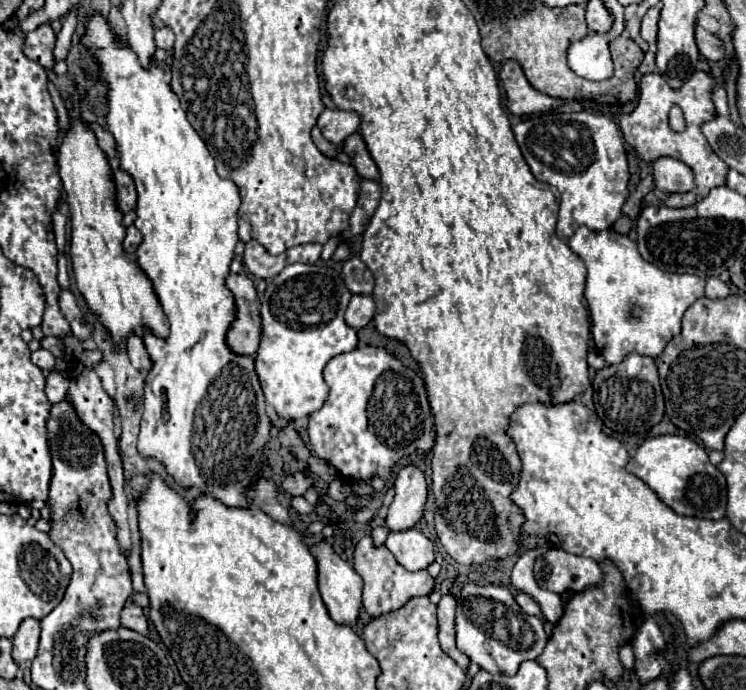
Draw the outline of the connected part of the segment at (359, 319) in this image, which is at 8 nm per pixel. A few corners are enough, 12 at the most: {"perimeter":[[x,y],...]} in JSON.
{"perimeter":[[372,296],[350,298],[346,322],[360,330],[374,318]]}

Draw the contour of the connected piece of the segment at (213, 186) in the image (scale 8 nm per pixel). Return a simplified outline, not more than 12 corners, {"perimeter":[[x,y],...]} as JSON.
{"perimeter":[[102,14],[80,44],[170,322],[138,450],[250,506],[270,432],[226,346],[240,194]]}

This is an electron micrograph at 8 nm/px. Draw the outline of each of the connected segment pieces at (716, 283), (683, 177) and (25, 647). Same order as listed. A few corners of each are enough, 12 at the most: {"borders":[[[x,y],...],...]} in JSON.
{"borders":[[[720,278],[706,280],[706,296],[726,298],[730,288]],[[676,158],[652,162],[656,188],[666,194],[696,188],[692,170]],[[40,620],[20,624],[12,658],[18,664],[34,660],[40,640]]]}

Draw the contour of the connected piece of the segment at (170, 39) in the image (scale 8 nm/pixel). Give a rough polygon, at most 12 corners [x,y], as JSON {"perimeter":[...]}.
{"perimeter":[[158,28],[154,34],[158,48],[174,46],[174,32]]}

